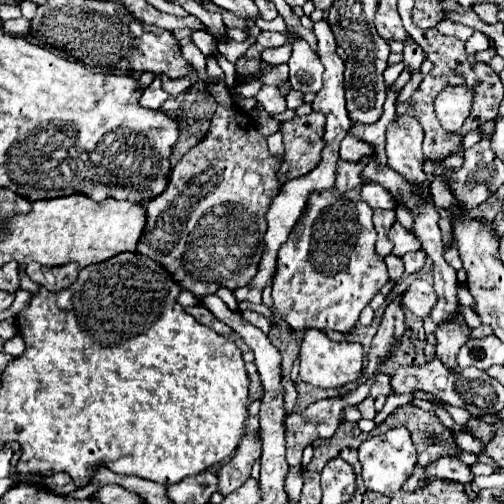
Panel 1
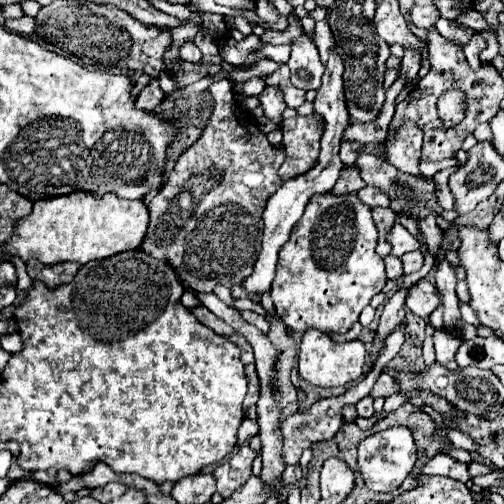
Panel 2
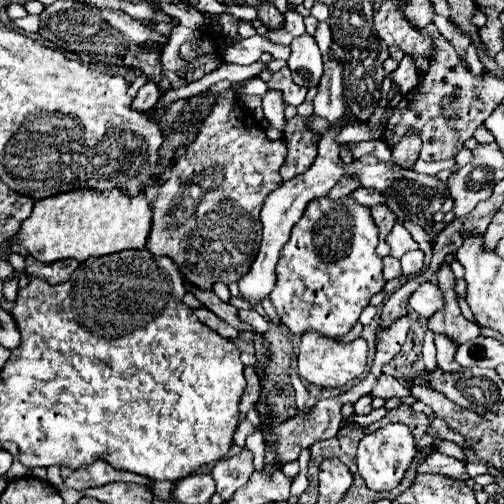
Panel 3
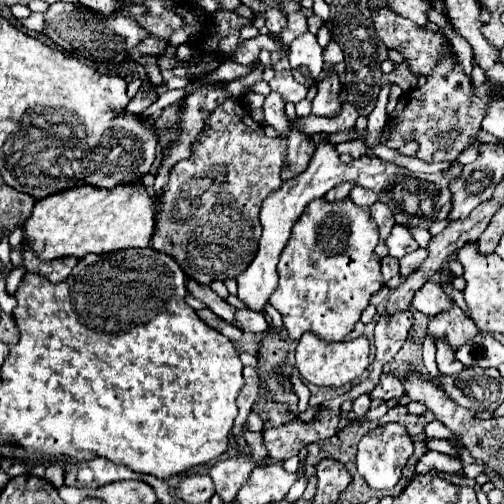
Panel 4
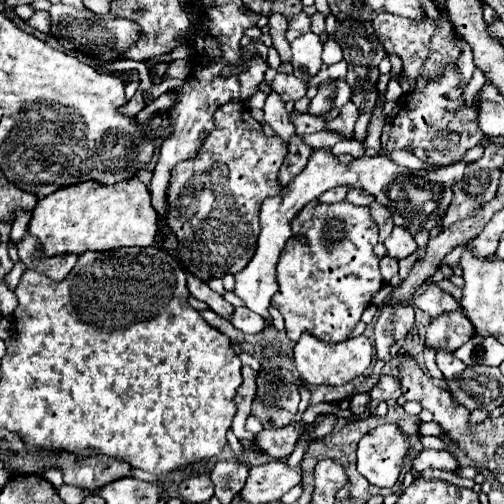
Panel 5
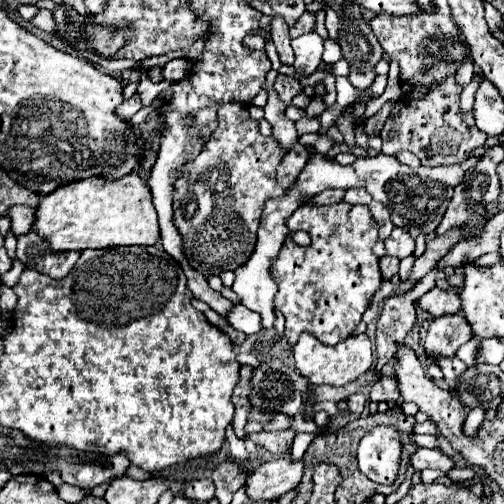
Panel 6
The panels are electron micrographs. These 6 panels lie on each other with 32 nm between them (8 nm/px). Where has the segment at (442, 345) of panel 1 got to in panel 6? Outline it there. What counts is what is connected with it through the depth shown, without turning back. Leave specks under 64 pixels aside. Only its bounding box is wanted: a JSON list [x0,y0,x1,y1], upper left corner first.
[438,356,464,388]

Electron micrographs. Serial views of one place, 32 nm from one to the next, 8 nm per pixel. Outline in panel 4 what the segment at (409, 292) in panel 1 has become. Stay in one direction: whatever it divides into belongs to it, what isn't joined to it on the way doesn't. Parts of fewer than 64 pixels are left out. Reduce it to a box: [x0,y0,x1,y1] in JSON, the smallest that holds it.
[410,282,448,316]

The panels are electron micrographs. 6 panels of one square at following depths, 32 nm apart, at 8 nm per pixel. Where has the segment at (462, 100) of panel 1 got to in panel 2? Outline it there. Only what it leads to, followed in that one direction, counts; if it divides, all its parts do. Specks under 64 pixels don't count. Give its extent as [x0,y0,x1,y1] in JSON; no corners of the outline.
[438,88,466,128]

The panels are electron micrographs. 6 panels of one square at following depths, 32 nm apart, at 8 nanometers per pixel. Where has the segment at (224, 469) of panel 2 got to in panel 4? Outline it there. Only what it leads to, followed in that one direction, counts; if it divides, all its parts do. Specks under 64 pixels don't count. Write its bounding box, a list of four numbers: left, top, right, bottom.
[210,452,254,502]

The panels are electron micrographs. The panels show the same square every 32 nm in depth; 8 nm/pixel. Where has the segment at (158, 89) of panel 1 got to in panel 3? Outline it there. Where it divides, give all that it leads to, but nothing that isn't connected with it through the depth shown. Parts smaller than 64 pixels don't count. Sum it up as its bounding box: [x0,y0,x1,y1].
[132,82,162,112]

